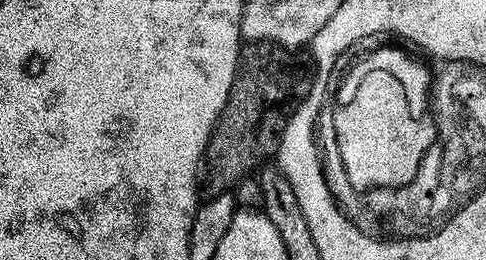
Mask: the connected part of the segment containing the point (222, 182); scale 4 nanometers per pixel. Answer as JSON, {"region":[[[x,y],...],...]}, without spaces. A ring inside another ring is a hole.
{"region":[[[258,44],[251,50],[254,51],[247,58],[245,55],[241,59],[230,89],[230,98],[224,104],[222,115],[218,117],[206,146],[204,174],[214,181],[210,186],[211,195],[221,194],[224,187],[233,187],[242,178],[257,171],[266,160],[262,158],[269,154],[271,157],[277,151],[286,125],[290,122],[292,107],[301,102],[310,90],[311,67],[306,67],[294,55],[297,53],[293,49]]]}

